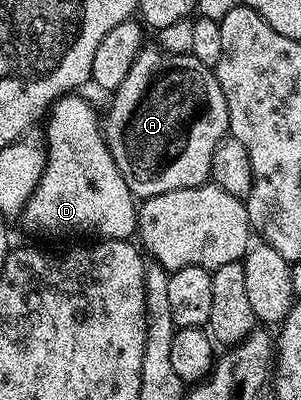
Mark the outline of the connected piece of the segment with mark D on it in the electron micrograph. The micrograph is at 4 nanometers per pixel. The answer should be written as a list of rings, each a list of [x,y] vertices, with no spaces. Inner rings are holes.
[[[68,94],[55,101],[49,109],[46,117],[47,136],[45,135],[45,147],[47,149],[47,161],[45,170],[41,174],[41,182],[33,190],[29,202],[23,207],[21,223],[27,232],[32,232],[35,236],[91,236],[87,238],[98,238],[99,240],[131,240],[137,232],[137,198],[125,186],[125,178],[121,178],[121,170],[117,170],[117,162],[113,162],[113,154],[109,154],[107,149],[107,137],[101,127],[101,116],[95,113],[95,108],[86,100],[83,94]]]

